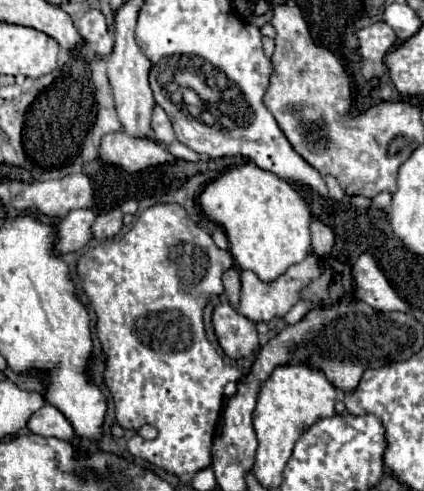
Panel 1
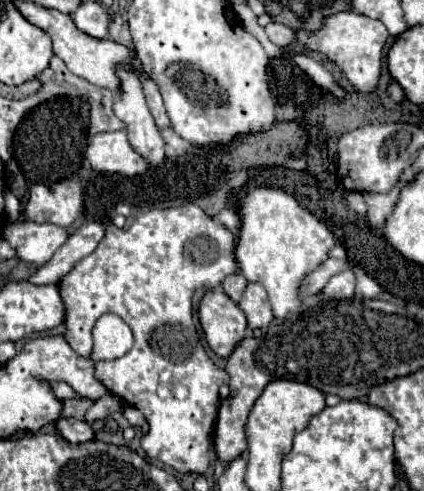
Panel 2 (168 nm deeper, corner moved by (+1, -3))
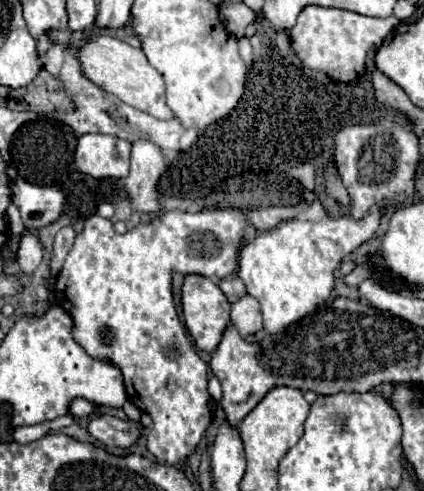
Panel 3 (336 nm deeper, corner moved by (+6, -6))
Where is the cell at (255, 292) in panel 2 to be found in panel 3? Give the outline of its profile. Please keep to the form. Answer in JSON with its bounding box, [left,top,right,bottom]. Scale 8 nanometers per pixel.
[232,295,262,337]

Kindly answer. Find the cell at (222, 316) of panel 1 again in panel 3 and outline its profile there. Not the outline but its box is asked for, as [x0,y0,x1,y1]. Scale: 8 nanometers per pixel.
[180,275,230,351]

